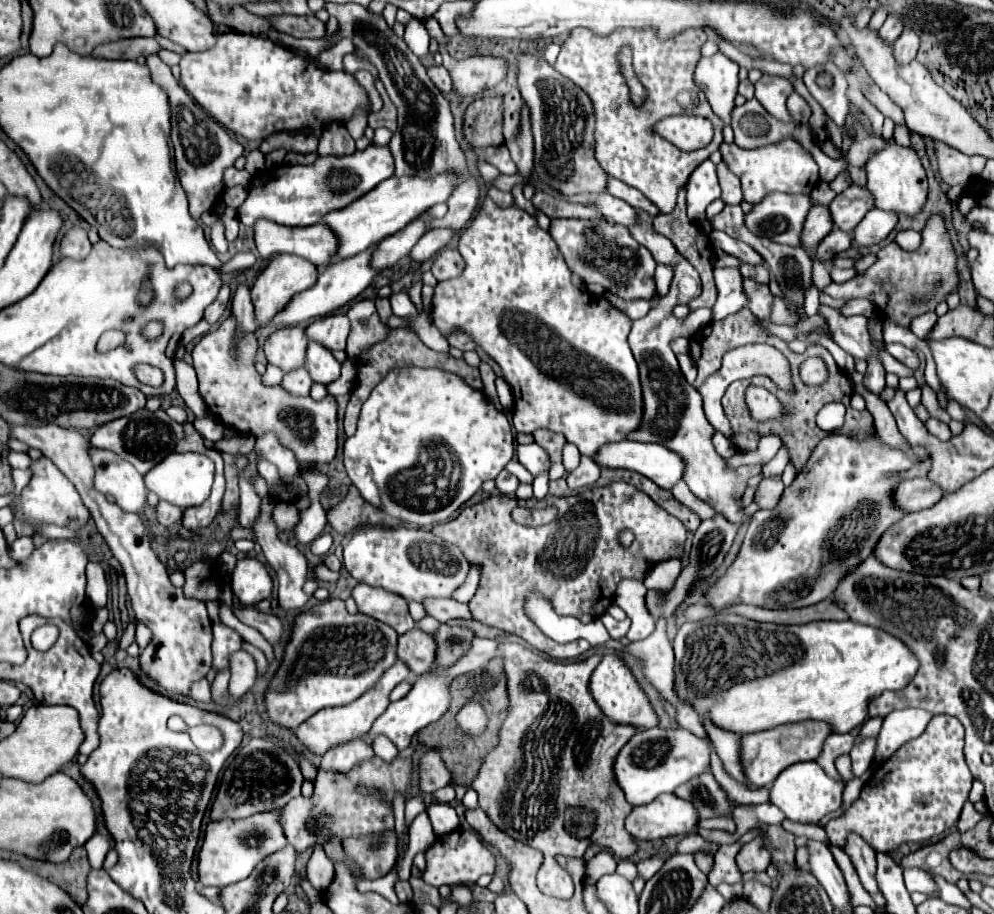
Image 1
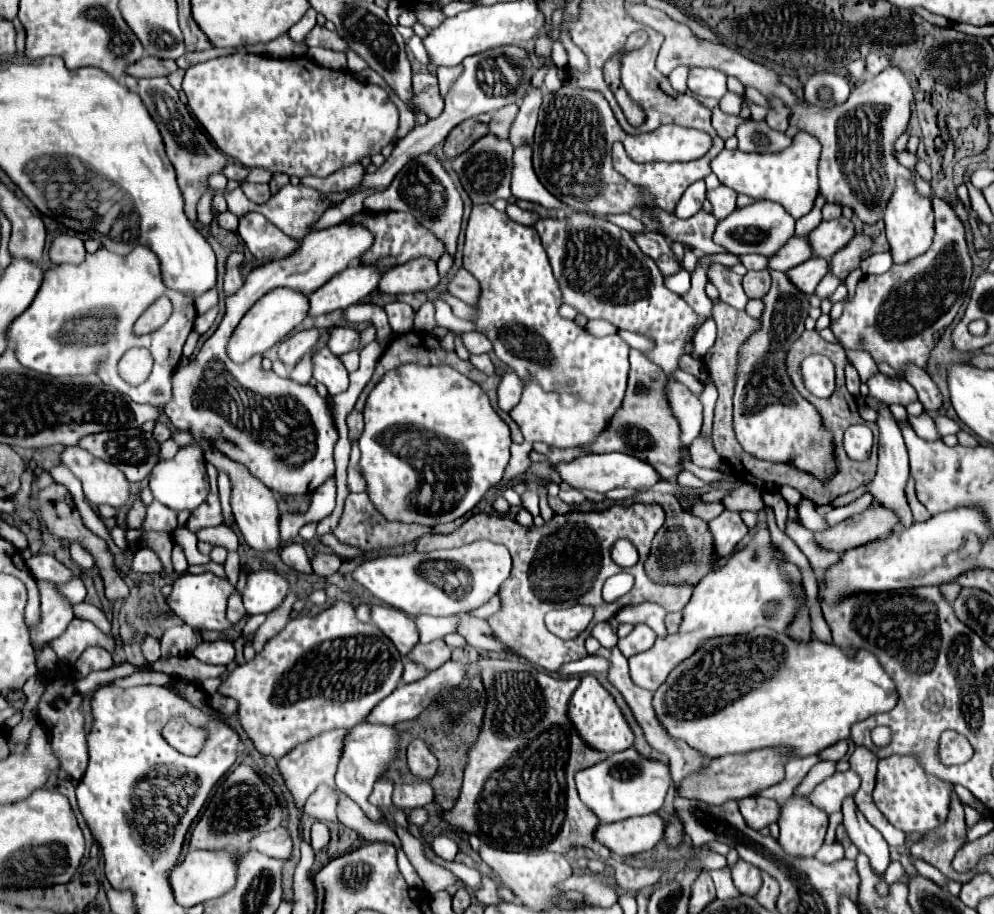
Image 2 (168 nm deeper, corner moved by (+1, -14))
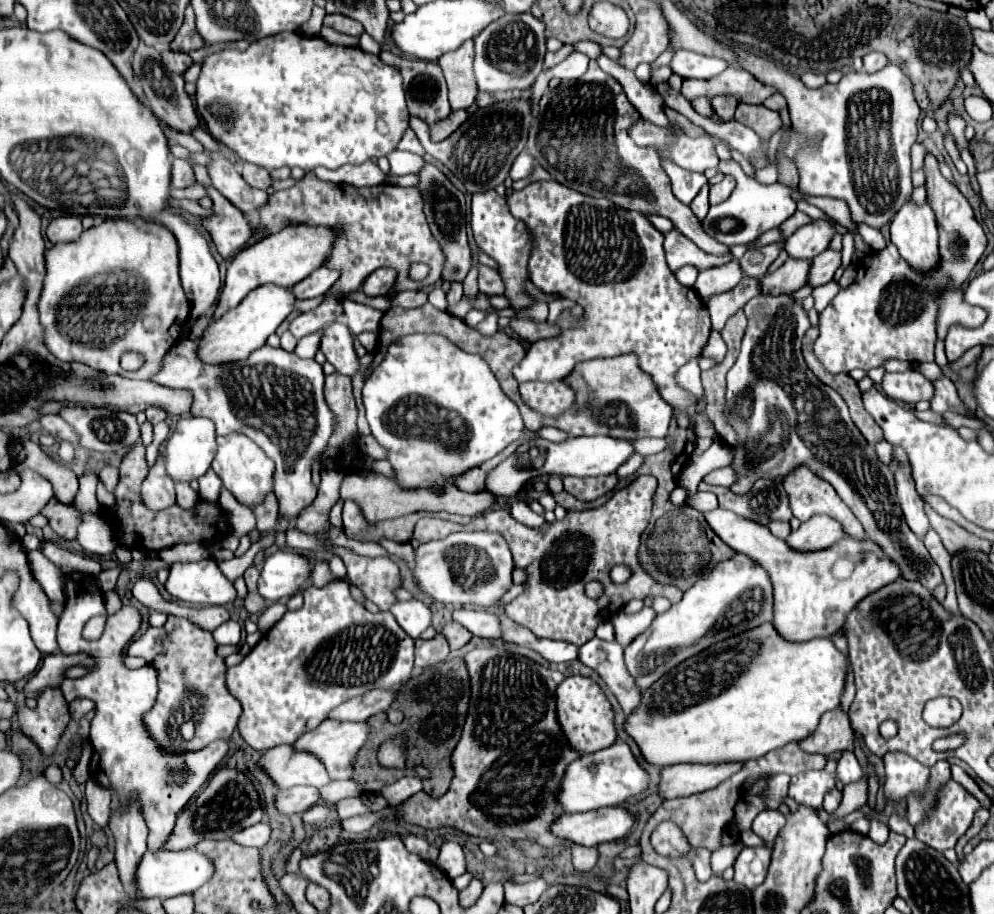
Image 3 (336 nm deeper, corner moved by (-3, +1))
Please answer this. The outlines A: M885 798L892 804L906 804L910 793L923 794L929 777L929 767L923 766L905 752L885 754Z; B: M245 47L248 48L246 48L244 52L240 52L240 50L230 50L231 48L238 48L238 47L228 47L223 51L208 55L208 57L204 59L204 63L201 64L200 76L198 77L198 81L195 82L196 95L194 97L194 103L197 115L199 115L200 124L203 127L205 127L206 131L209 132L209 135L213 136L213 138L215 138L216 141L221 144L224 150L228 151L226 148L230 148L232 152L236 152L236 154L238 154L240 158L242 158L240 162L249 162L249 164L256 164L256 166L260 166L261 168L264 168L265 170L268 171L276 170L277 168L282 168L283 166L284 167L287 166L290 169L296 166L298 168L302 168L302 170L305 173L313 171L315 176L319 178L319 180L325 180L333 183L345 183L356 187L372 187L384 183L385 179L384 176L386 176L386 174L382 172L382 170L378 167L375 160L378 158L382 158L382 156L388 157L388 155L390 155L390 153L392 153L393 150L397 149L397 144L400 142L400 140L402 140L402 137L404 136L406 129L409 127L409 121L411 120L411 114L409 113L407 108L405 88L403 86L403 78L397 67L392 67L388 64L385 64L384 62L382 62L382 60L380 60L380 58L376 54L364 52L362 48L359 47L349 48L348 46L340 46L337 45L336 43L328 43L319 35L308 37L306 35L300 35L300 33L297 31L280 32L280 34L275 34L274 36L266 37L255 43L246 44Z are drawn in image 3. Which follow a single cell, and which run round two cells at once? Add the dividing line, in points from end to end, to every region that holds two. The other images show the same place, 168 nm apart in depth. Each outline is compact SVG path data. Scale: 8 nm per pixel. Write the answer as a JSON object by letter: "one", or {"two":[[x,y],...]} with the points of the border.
{"A":"one","B":{"two":[[374,160],[367,160],[359,164],[346,163],[335,169],[318,166],[313,171]]}}

